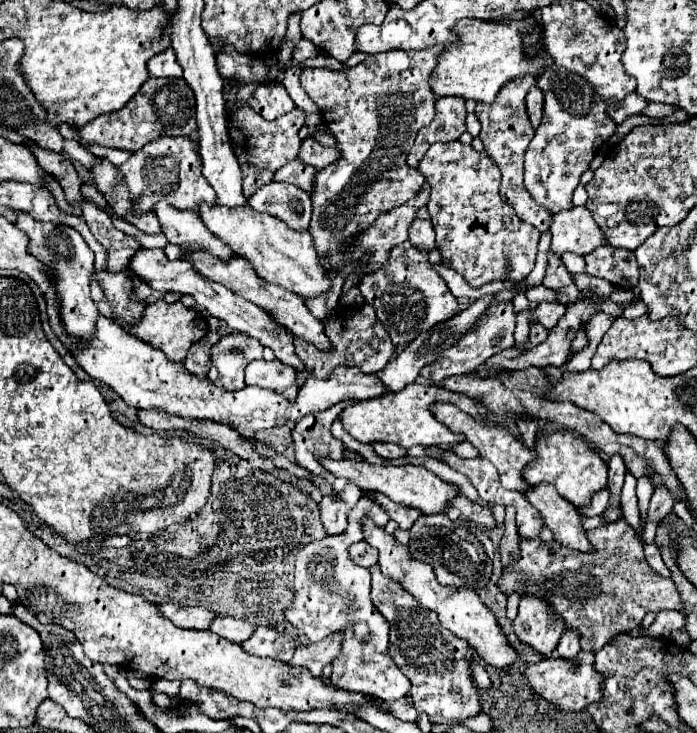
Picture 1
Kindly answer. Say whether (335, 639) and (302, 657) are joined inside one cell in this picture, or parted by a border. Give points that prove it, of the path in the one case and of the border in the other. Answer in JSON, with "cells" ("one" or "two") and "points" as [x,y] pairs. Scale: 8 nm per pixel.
{"cells":"one","points":[[324,655]]}

